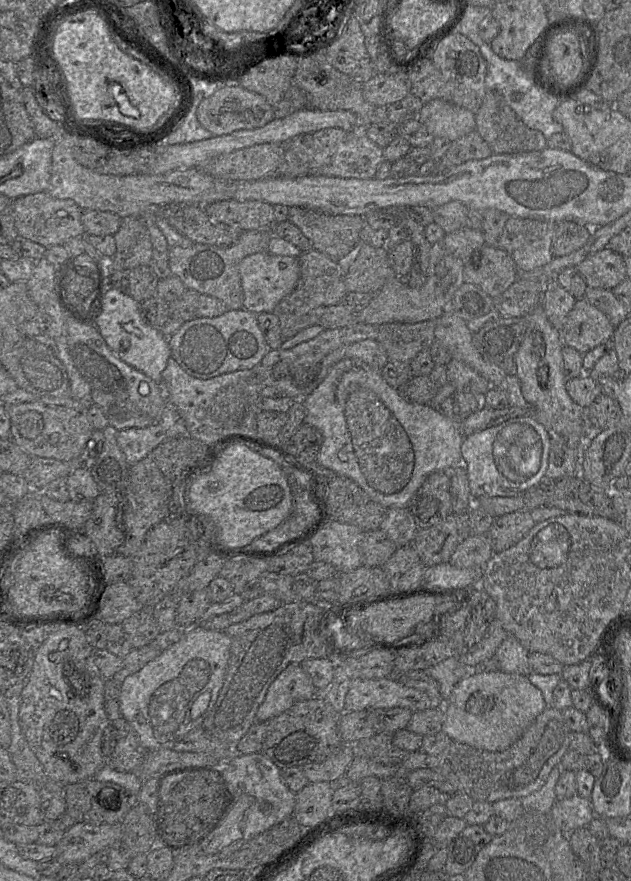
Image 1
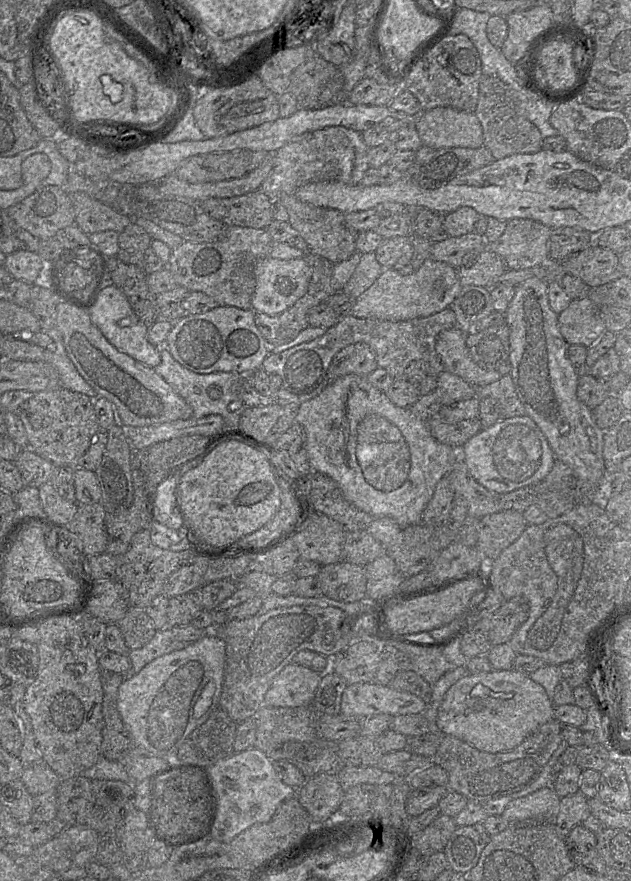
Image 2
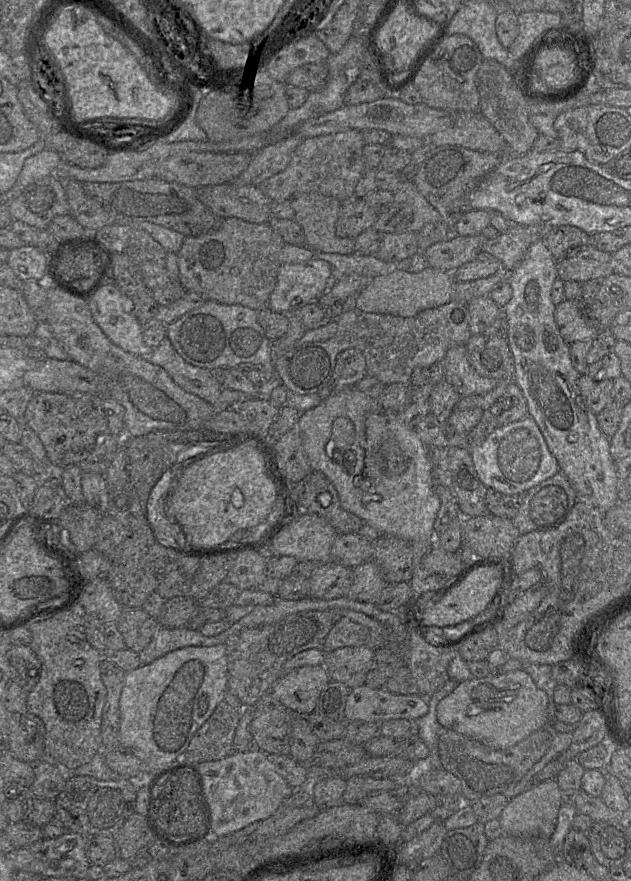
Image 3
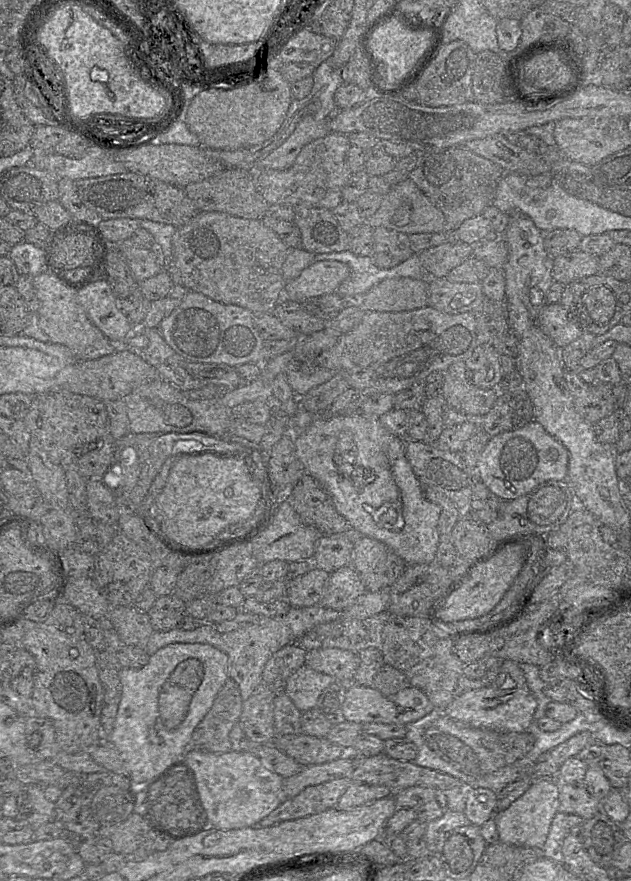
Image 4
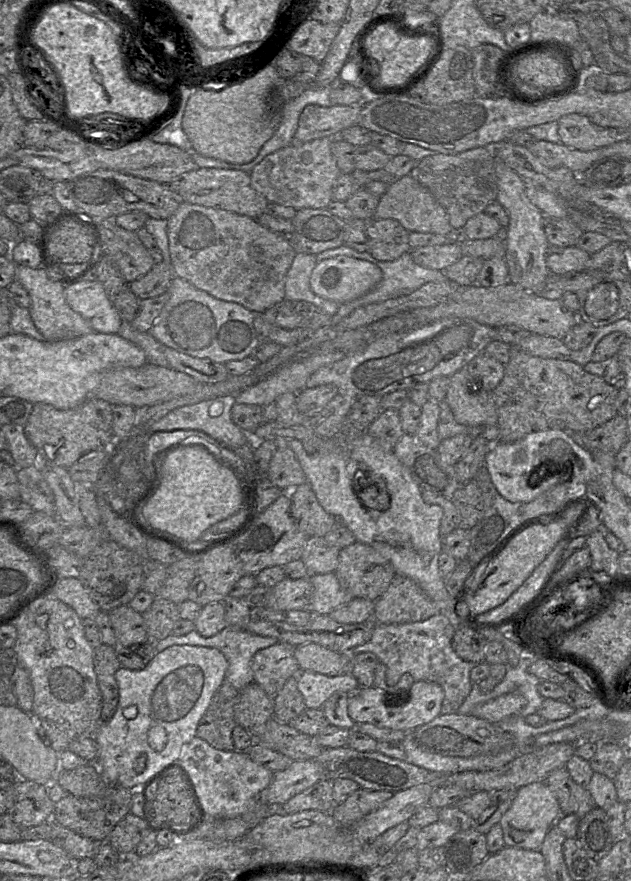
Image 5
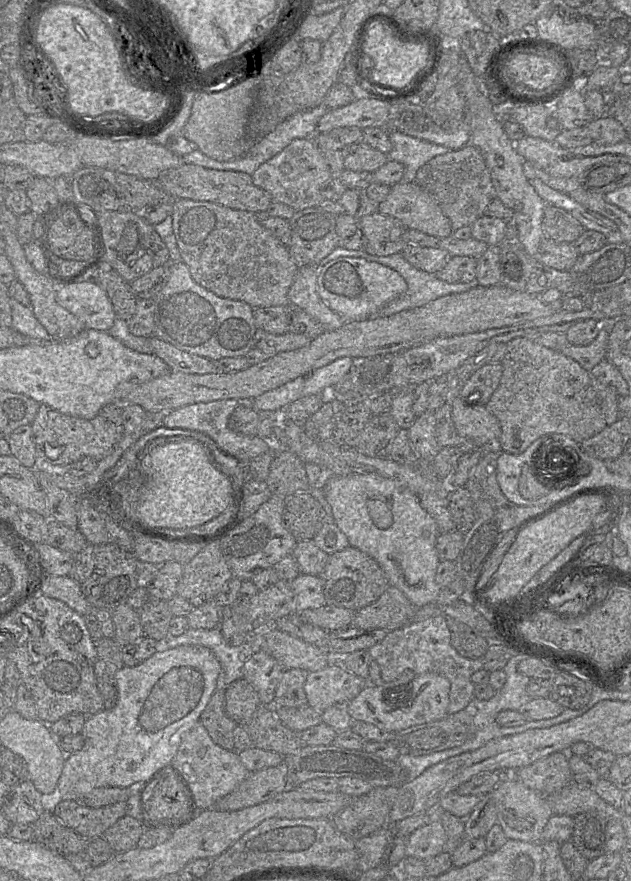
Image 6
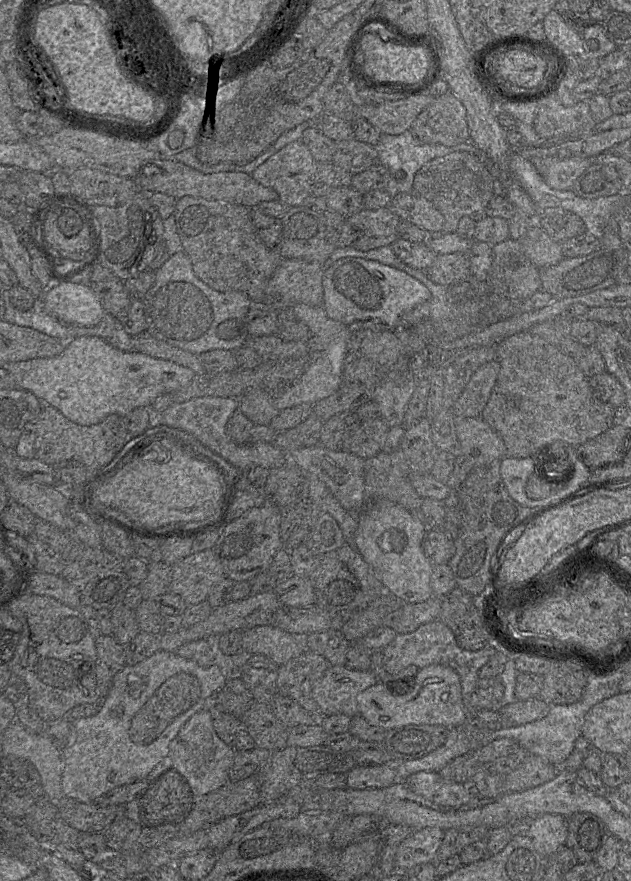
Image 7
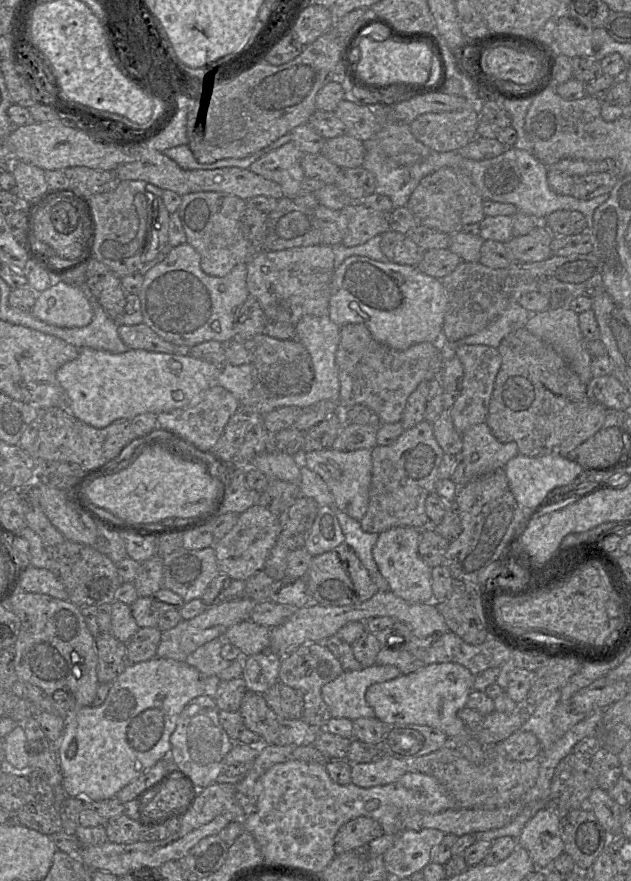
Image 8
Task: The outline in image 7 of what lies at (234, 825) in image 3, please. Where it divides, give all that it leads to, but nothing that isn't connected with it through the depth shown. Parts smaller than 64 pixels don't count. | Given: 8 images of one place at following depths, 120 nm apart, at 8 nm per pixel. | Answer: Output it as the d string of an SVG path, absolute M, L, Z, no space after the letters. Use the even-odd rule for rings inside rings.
M208 709L195 713L180 729L169 747L169 759L188 780L195 797L206 795L230 782L229 772L233 764L236 750L227 745L217 735Z

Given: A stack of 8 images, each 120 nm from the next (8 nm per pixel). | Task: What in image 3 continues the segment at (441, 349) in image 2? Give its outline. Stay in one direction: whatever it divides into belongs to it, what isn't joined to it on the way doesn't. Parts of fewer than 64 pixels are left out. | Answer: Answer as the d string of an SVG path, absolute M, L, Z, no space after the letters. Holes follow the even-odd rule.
M466 346L450 348L444 357L445 380L462 397L485 394L491 391L499 381L479 375L468 360Z

